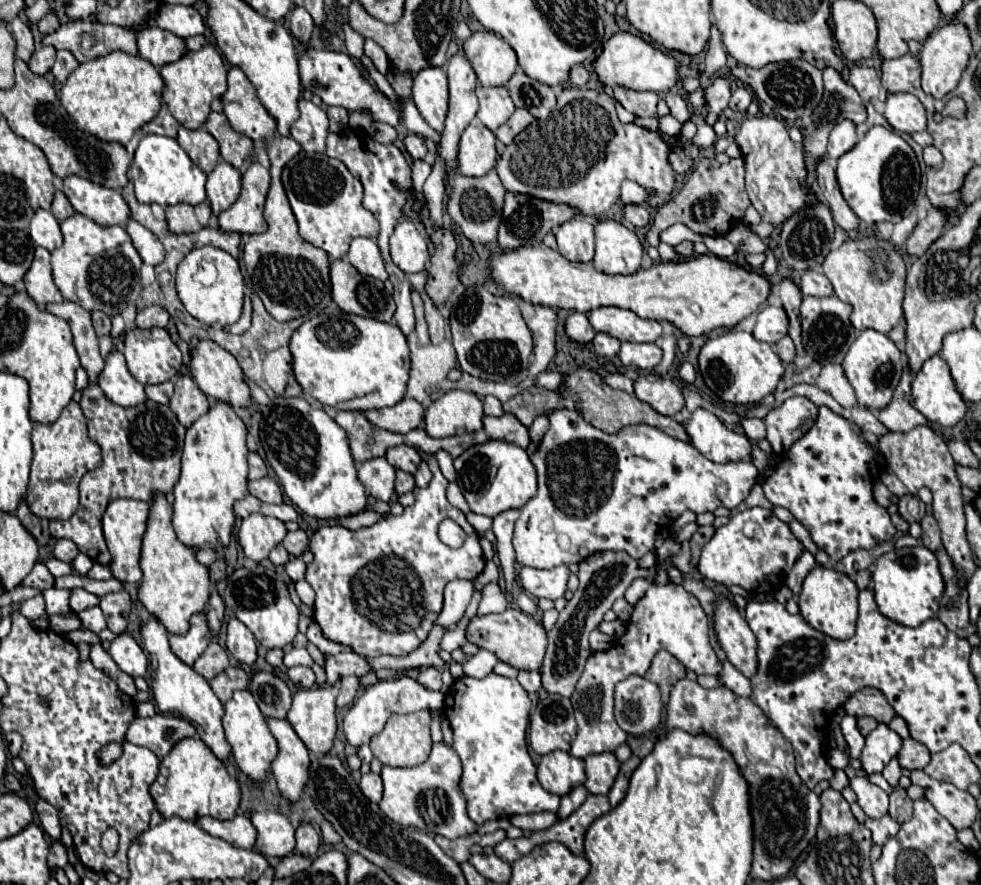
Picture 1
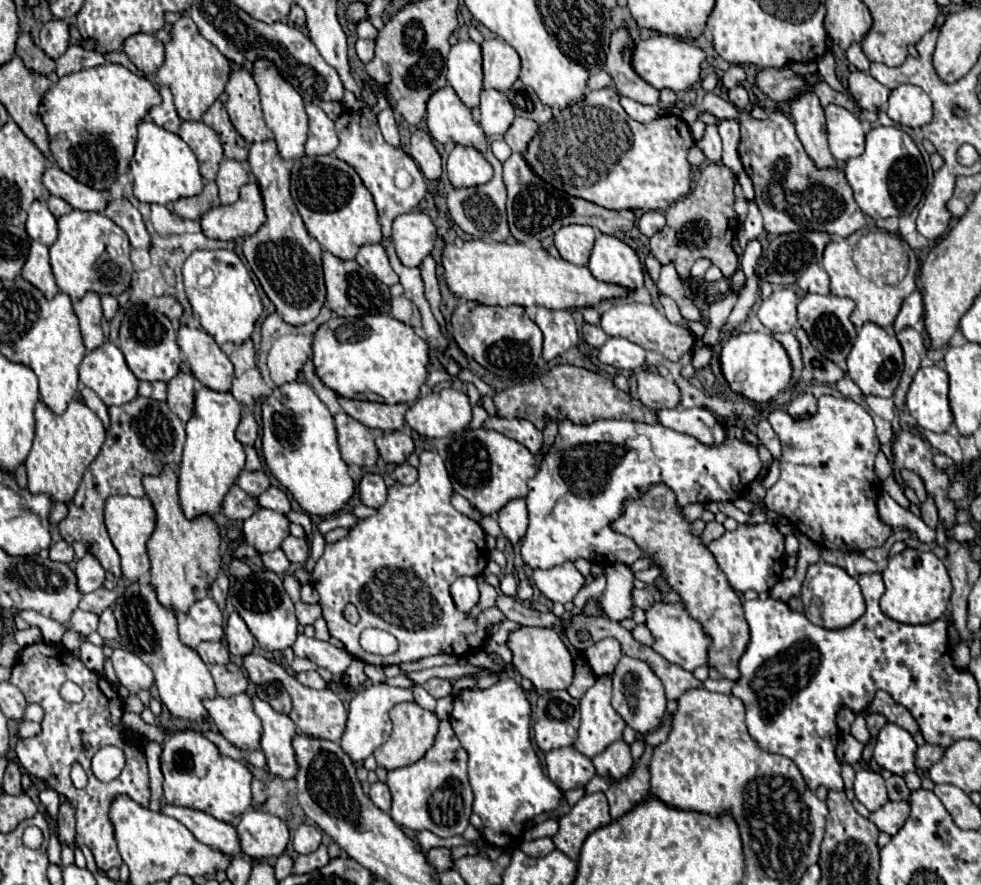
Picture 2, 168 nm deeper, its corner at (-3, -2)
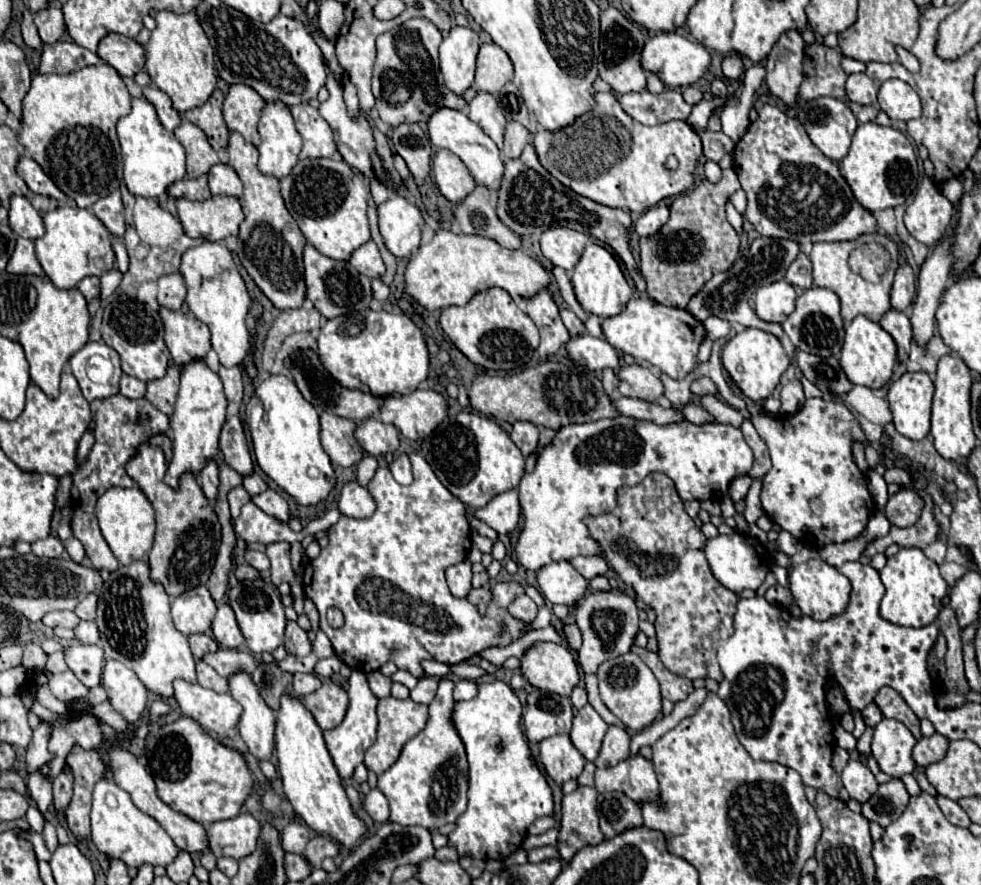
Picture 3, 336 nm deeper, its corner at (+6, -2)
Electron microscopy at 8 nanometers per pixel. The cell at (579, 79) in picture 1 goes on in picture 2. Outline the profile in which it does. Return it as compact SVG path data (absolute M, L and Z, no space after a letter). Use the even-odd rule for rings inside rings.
M600 70L600 72L592 74L587 82L588 87L593 90L609 87L611 84L612 78L604 70Z

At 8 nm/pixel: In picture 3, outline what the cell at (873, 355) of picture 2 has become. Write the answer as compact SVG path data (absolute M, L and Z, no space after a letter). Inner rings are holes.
M857 316L853 322L847 324L847 334L845 334L839 362L851 384L877 390L885 386L893 376L893 366L897 364L897 348L895 348L893 338L877 322L865 316Z

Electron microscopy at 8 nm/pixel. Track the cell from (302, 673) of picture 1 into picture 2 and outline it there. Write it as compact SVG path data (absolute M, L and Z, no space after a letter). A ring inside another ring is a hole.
M300 672L300 674L296 674L296 678L298 678L300 684L314 688L314 690L324 690L328 686L318 672Z

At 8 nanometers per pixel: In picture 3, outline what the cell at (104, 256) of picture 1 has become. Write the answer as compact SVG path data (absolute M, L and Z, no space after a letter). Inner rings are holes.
M59 206L43 216L43 224L45 236L35 240L35 252L45 274L57 288L75 288L83 278L99 278L115 268L115 252L111 246L113 236L93 212L77 206Z

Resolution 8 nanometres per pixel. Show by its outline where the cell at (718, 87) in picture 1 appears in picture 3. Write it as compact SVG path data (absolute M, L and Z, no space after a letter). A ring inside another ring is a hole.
M729 54L725 60L723 60L723 74L725 74L725 78L729 78L729 80L737 80L741 74L743 74L743 62L741 62L741 58L737 56L737 54Z

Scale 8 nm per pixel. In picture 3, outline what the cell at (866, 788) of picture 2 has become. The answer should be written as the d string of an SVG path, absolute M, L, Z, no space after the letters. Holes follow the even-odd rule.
M849 760L849 764L845 766L843 774L841 774L843 786L849 792L849 796L853 800L857 800L859 804L865 804L877 790L877 780L871 774L871 770L863 764L863 760Z

